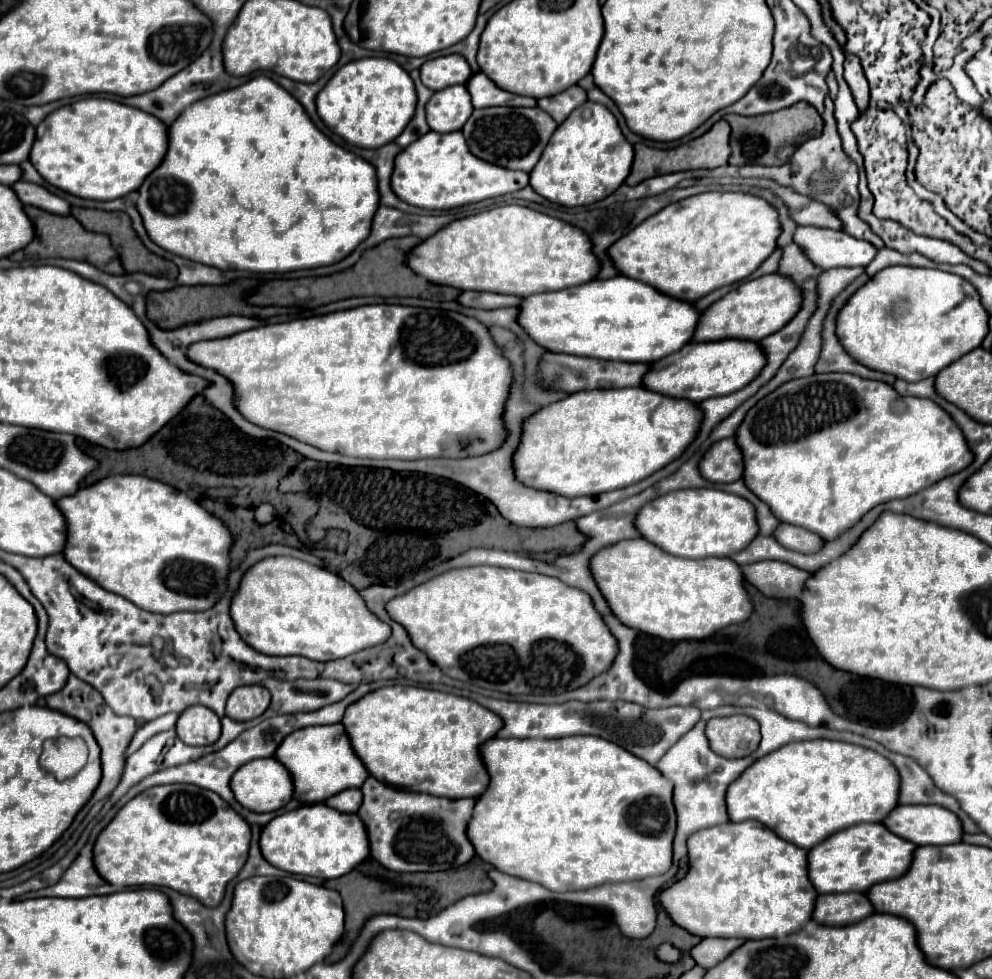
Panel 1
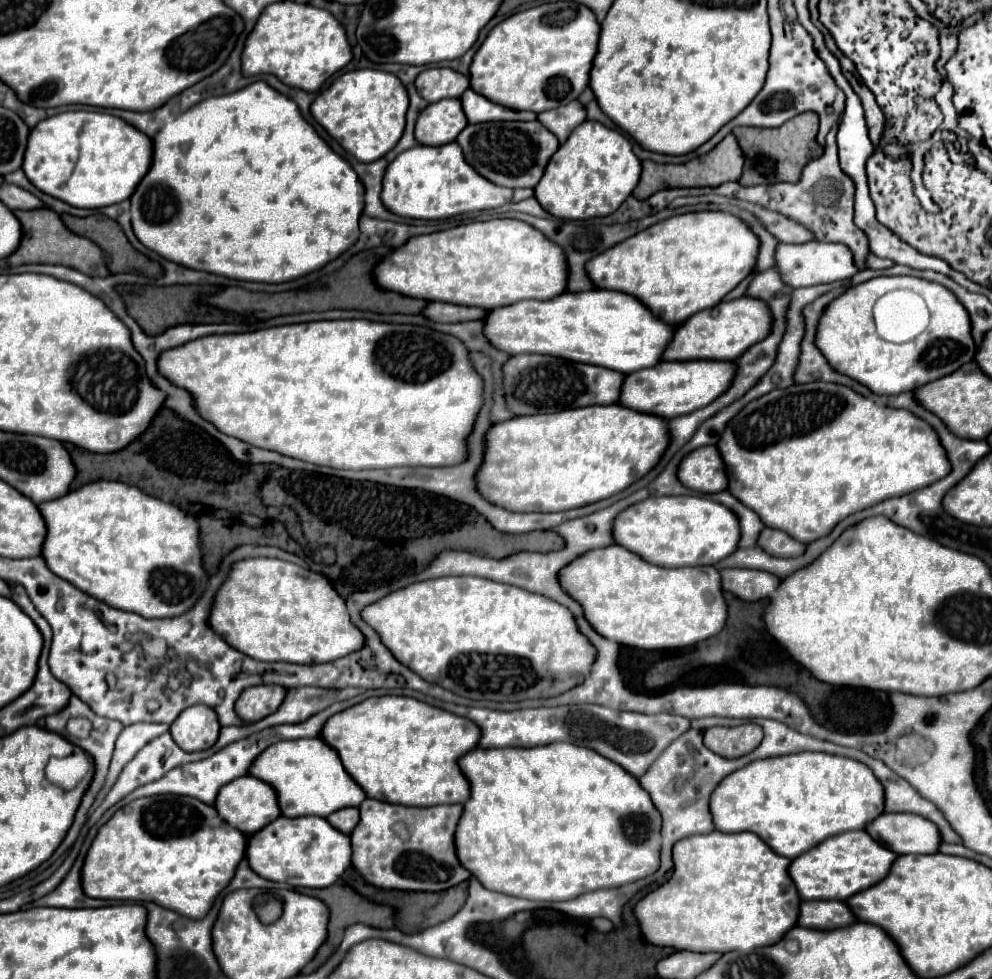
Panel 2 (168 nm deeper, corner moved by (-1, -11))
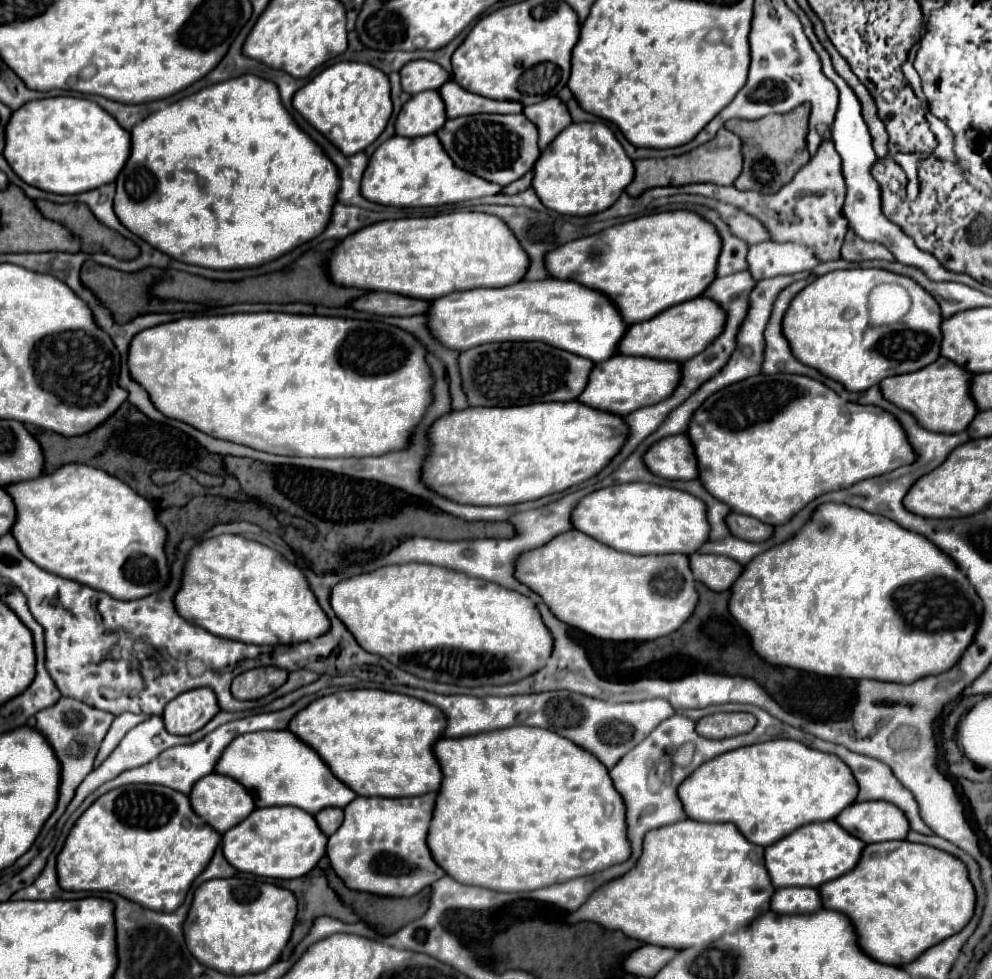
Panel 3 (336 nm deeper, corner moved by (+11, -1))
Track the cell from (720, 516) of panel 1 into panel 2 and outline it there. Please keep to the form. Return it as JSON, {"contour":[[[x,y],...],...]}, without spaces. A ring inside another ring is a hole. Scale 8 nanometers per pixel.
{"contour":[[[696,495],[648,497],[616,515],[612,523],[616,545],[634,551],[644,561],[660,567],[716,565],[736,551],[740,531],[736,515],[724,505]]]}

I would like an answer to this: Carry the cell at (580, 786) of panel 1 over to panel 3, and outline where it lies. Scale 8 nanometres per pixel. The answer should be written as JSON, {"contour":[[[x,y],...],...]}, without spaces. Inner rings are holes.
{"contour":[[[516,725],[500,731],[490,731],[490,733],[480,733],[480,735],[470,735],[464,739],[448,739],[440,737],[440,741],[434,747],[436,757],[440,759],[440,767],[444,771],[444,783],[438,793],[436,801],[436,811],[432,817],[432,827],[428,833],[428,847],[432,851],[432,857],[448,875],[452,875],[456,881],[464,885],[478,885],[478,887],[488,887],[494,891],[534,891],[542,889],[554,883],[566,883],[570,879],[582,877],[582,875],[592,875],[598,871],[604,871],[612,865],[624,863],[630,855],[630,839],[626,831],[626,803],[622,795],[616,793],[608,769],[592,757],[584,747],[560,737],[554,731],[548,729],[538,729],[538,727],[526,727],[526,725]]]}

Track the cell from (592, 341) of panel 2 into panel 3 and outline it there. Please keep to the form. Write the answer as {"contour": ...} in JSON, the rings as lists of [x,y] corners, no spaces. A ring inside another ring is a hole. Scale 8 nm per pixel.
{"contour":[[[544,279],[540,283],[520,281],[500,289],[472,289],[446,295],[444,299],[434,299],[432,311],[428,311],[428,327],[442,345],[458,351],[496,341],[542,341],[552,347],[572,351],[574,355],[584,355],[594,363],[602,363],[614,357],[618,353],[622,337],[628,331],[628,323],[624,321],[620,309],[612,303],[612,299],[608,299],[608,295],[592,287],[584,287],[576,281],[562,279]]]}

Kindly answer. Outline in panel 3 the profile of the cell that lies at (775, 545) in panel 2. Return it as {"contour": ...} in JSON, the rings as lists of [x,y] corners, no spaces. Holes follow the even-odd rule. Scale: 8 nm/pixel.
{"contour":[[[730,513],[726,517],[726,523],[730,527],[730,533],[744,539],[744,541],[768,541],[774,533],[772,525],[766,525],[758,519],[752,519],[748,515],[740,515],[740,513]]]}

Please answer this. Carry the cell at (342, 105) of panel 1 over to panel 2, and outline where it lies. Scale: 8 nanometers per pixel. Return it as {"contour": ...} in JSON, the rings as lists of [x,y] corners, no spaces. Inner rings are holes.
{"contour":[[[358,69],[340,75],[310,105],[312,117],[358,161],[370,163],[384,157],[402,137],[408,111],[408,93],[400,79],[386,71]]]}

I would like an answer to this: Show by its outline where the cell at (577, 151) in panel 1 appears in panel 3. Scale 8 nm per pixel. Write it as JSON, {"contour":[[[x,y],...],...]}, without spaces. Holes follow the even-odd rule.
{"contour":[[[572,123],[538,157],[532,189],[552,211],[562,215],[592,215],[608,209],[632,177],[632,159],[604,123]]]}

